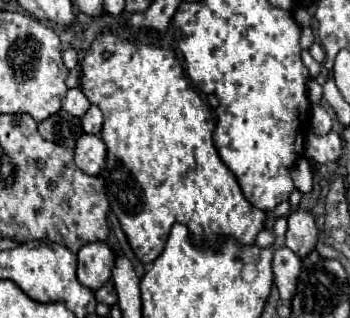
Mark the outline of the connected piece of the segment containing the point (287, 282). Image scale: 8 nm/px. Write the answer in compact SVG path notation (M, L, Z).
M279 248L273 258L273 274L275 284L283 300L291 300L295 296L295 288L301 272L301 260L289 248Z

